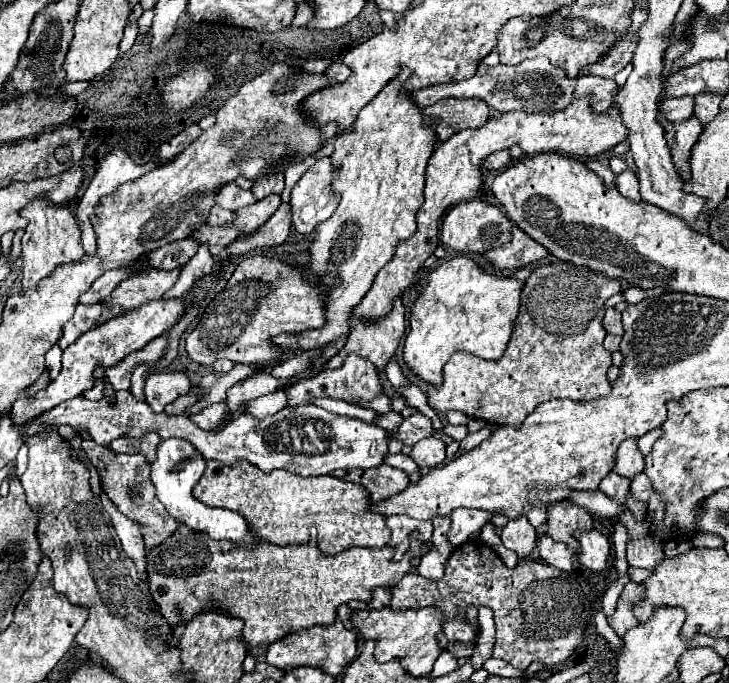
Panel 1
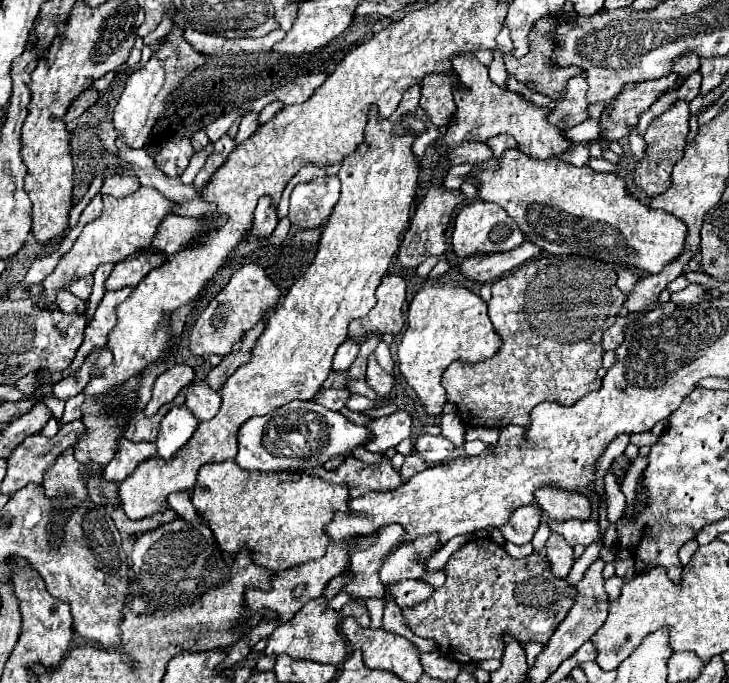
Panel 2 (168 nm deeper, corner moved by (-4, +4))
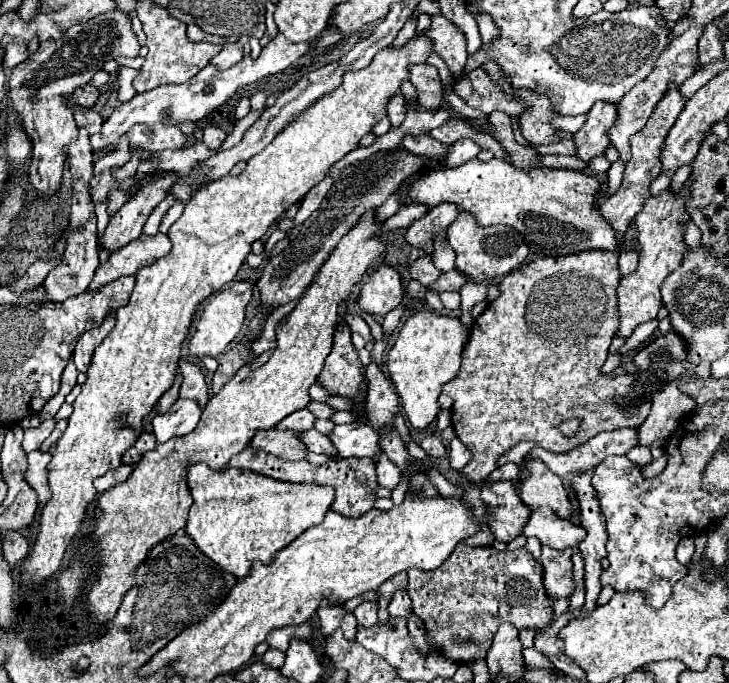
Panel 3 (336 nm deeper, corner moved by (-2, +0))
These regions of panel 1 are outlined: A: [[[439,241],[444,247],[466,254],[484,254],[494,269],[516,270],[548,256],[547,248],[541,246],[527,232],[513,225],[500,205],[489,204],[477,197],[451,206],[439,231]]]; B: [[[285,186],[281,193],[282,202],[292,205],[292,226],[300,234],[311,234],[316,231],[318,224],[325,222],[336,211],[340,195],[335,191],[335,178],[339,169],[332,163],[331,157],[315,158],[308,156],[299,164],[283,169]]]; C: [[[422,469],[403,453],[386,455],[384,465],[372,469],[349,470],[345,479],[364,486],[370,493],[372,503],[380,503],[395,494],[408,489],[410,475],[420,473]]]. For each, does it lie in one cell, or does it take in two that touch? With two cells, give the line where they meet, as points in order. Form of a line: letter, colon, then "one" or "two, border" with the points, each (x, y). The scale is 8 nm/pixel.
A: two, border (513, 225), (510, 228), (510, 238), (502, 245), (489, 249), (485, 254)
B: two, border (317, 159), (291, 189), (290, 201)
C: two, border (384, 464), (393, 465), (409, 475)

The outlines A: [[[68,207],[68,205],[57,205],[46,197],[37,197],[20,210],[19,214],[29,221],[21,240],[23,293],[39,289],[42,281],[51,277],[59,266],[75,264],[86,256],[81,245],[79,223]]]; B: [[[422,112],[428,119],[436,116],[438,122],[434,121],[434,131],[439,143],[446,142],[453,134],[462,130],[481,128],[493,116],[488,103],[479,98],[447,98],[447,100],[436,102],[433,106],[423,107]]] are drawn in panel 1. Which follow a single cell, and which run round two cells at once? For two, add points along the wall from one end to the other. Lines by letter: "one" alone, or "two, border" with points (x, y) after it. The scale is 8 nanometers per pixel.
A: one
B: one

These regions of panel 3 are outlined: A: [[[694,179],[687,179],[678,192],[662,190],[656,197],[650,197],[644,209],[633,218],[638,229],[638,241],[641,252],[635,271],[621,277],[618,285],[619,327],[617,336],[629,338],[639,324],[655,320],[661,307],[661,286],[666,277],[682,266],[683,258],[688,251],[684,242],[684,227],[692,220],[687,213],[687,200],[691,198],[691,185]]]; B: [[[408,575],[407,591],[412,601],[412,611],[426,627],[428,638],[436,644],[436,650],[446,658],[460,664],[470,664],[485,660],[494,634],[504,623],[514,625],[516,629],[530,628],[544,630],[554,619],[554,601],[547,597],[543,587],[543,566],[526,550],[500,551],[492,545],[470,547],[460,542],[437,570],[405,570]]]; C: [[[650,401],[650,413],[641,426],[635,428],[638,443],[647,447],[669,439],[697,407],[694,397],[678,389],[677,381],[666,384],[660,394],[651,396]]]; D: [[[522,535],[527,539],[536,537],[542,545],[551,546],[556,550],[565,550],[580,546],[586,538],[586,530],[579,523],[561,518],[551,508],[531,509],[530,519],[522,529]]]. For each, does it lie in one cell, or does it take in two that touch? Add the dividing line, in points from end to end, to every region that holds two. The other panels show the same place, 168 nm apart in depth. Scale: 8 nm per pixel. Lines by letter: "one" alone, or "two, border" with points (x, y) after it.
A: one
B: one
C: one
D: one

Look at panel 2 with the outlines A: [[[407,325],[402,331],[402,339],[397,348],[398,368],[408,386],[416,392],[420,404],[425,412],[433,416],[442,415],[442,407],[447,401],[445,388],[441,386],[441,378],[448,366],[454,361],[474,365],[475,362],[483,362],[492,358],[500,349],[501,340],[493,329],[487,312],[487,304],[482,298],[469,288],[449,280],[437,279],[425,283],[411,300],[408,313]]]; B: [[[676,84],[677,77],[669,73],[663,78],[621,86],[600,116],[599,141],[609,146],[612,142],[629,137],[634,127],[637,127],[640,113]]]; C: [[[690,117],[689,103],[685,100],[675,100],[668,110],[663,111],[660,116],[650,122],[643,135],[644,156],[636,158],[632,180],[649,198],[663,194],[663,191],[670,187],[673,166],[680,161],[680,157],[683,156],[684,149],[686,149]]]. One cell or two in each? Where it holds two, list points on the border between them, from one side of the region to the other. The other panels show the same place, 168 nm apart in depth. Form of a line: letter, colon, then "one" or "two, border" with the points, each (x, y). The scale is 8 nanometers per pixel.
A: one
B: one
C: one

